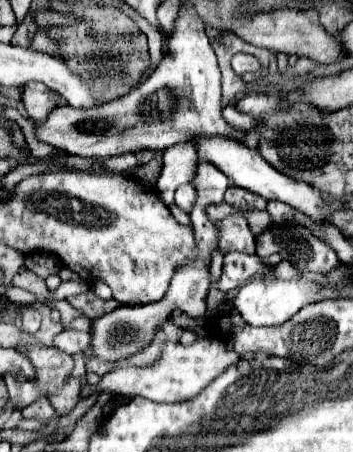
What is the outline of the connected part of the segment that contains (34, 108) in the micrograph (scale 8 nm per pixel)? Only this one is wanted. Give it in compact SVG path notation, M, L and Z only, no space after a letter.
M31 81L31 83L25 85L23 105L25 105L27 115L35 123L45 121L49 117L49 113L53 109L57 109L57 93L51 91L51 89L47 89L47 85L43 85L43 83Z

